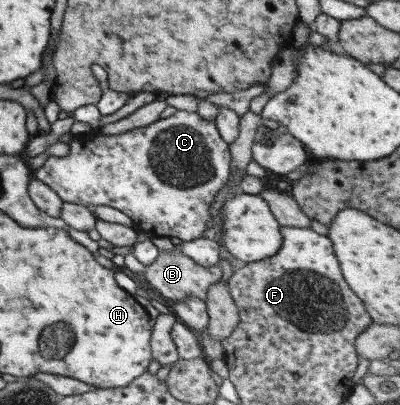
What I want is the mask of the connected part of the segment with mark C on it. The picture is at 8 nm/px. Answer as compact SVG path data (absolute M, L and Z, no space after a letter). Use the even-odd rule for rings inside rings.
M177 110L171 116L166 118L158 118L145 126L132 128L129 132L125 131L121 134L103 134L102 132L89 132L79 136L78 139L71 139L68 143L69 150L67 155L55 157L49 155L44 164L41 164L37 170L31 174L32 178L40 180L46 184L55 194L62 200L62 202L77 202L83 206L111 206L119 212L123 212L125 216L131 218L134 227L146 233L149 237L172 237L179 238L181 241L192 241L201 237L201 233L211 224L210 214L208 208L212 198L216 192L227 182L230 178L230 152L228 151L228 144L220 137L213 121L202 119L196 112L187 110Z

